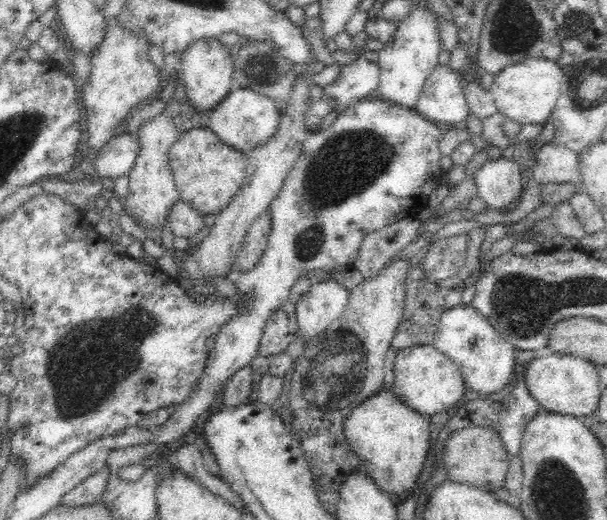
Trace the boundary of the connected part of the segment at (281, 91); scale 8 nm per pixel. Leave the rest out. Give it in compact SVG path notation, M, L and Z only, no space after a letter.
M250 41L235 55L231 89L251 88L281 104L287 101L287 95L291 93L297 75L295 63L281 56L271 43Z

